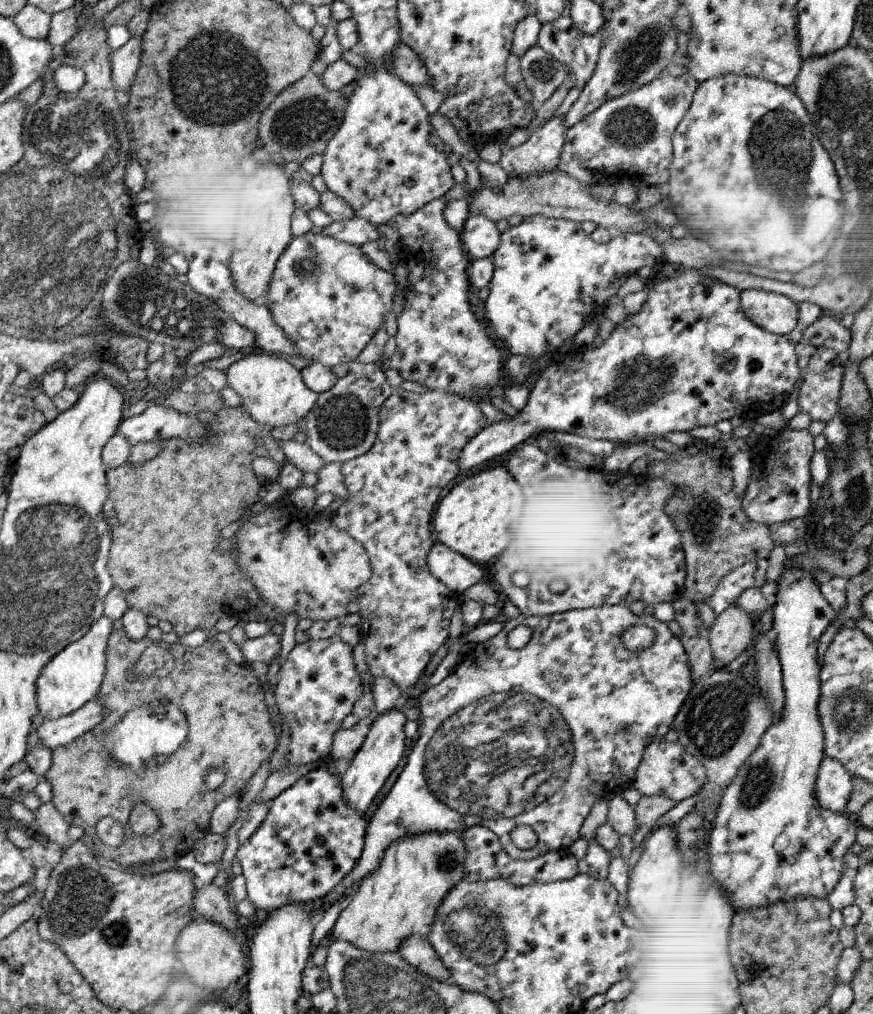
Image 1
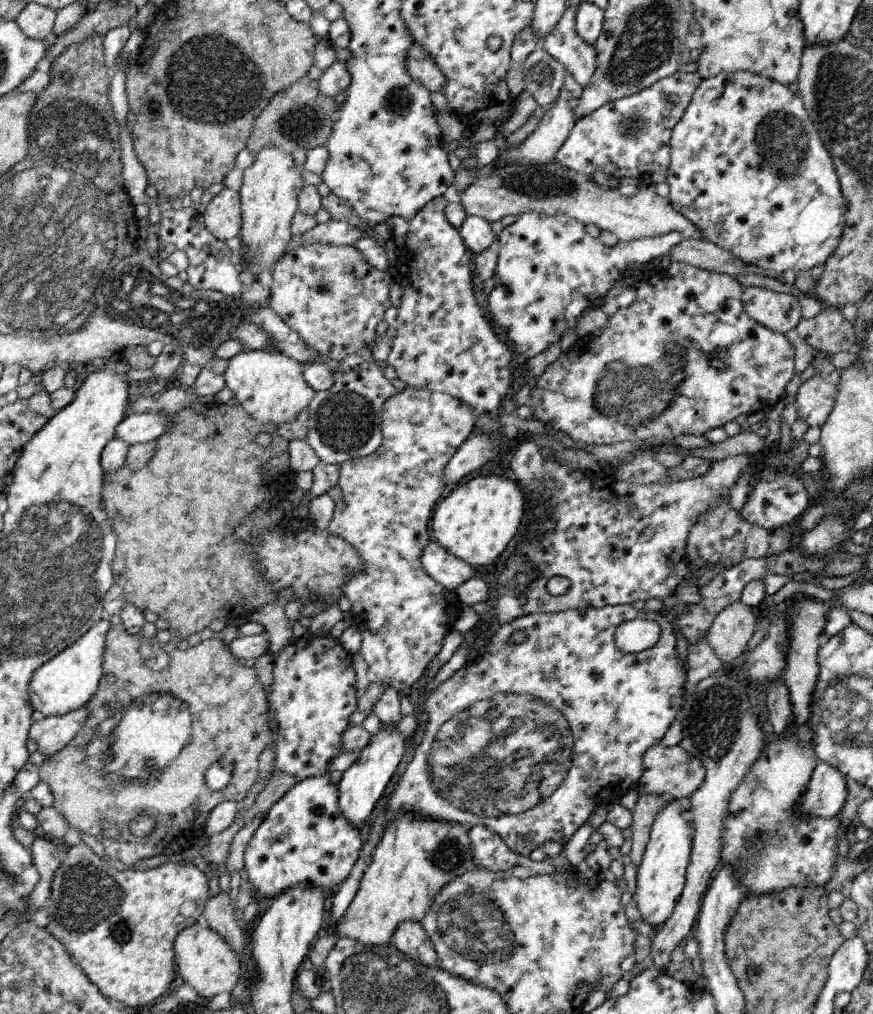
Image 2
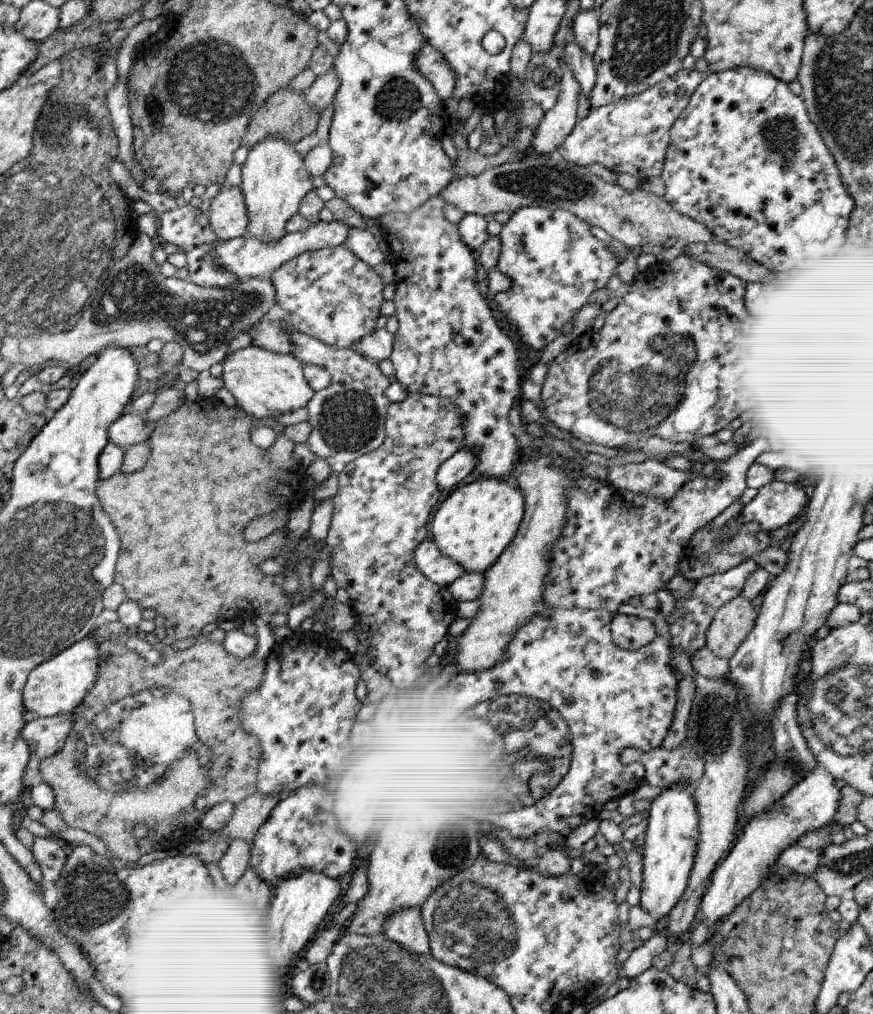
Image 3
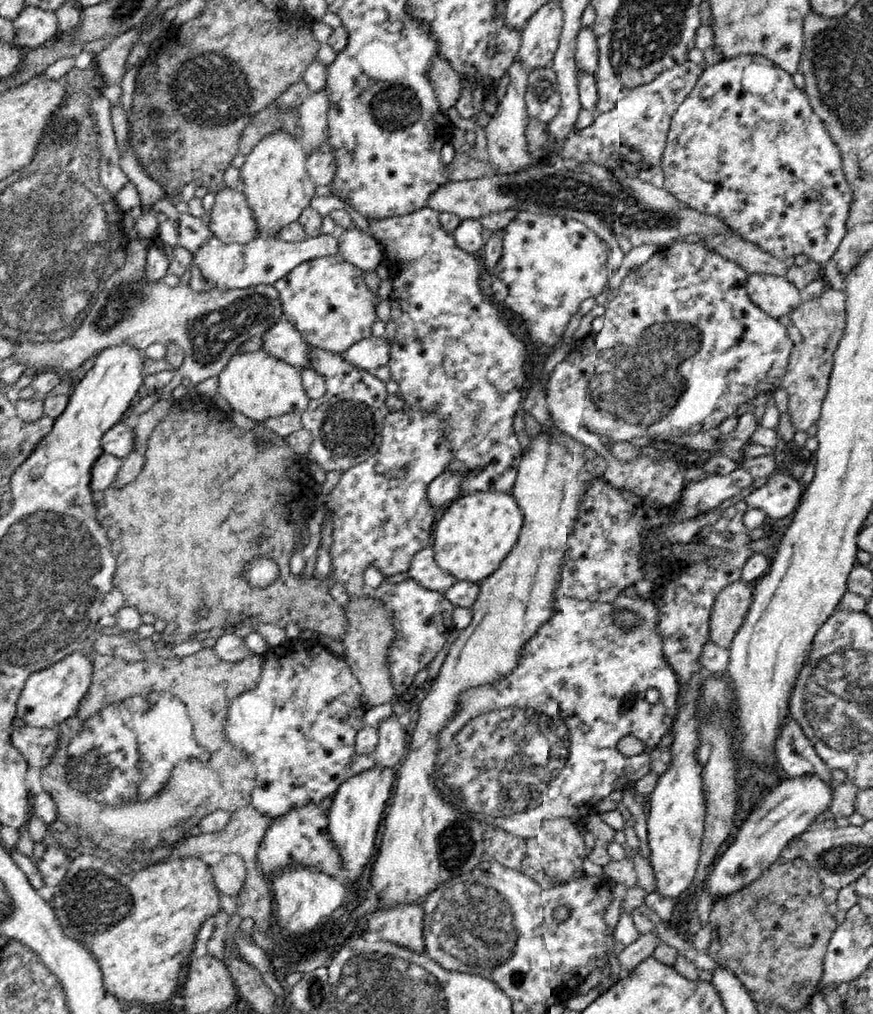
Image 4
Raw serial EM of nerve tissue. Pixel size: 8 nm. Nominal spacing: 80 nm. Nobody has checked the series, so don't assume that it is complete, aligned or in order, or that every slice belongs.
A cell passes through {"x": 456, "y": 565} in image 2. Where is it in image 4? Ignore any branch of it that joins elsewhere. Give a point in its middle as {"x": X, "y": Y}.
{"x": 423, "y": 567}

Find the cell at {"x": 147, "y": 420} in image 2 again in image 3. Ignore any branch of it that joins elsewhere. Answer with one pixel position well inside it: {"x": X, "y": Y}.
{"x": 129, "y": 430}

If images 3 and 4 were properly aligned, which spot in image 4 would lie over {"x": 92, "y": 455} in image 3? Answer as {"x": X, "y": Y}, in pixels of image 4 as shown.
{"x": 91, "y": 463}

